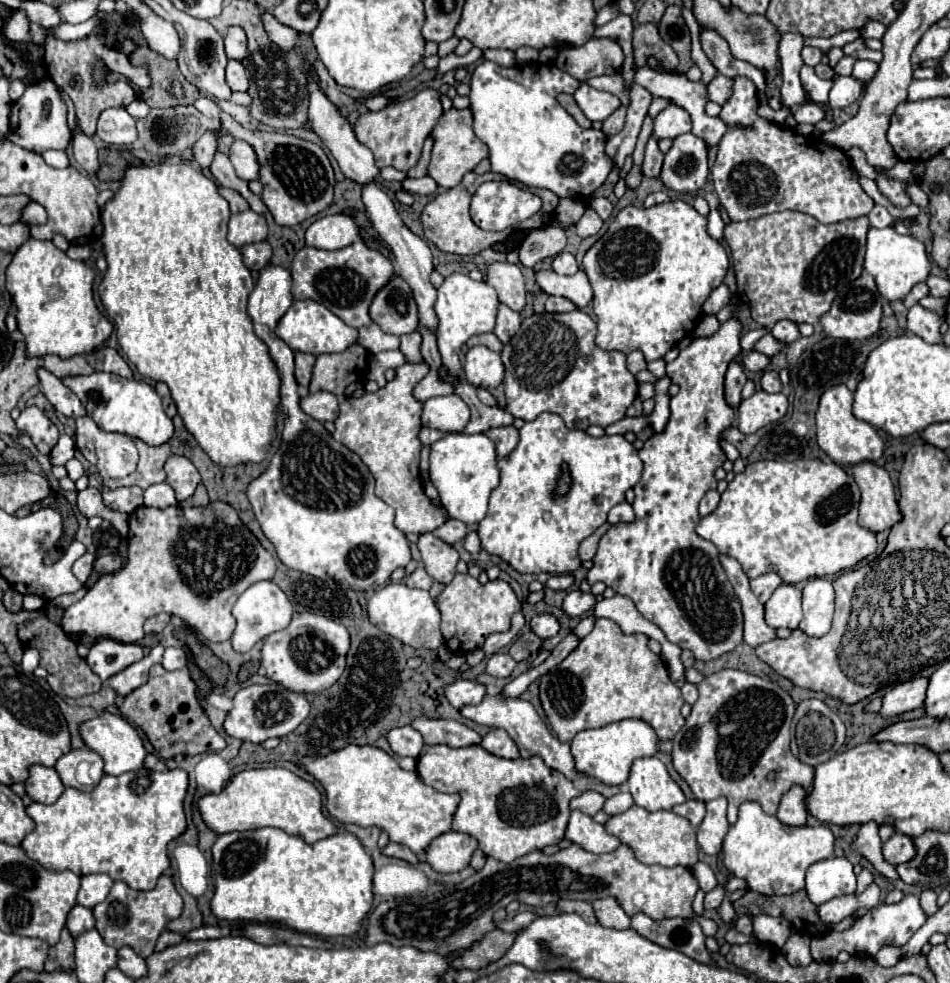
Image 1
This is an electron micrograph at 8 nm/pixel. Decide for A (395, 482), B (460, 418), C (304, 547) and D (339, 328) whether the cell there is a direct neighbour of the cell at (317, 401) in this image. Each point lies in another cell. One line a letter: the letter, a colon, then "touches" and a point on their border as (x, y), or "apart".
A: touches (338, 408)
B: apart
C: touches (307, 413)
D: apart

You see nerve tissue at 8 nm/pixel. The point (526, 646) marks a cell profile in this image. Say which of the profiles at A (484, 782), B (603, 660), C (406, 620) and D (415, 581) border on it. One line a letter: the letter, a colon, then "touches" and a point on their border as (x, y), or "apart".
A: apart
B: apart
C: apart
D: apart

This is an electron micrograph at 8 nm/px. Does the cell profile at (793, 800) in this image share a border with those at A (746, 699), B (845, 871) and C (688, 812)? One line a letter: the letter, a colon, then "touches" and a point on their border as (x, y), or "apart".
A: touches (785, 793)
B: apart
C: apart

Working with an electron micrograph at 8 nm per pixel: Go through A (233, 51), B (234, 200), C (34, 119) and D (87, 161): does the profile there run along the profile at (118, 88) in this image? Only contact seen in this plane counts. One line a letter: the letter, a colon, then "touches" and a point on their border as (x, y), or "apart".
A: apart
B: apart
C: touches (54, 82)
D: touches (82, 128)

